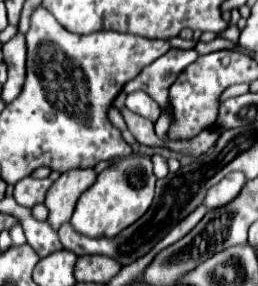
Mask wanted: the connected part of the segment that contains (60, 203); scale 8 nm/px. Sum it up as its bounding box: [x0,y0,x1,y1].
[44,169,96,231]

